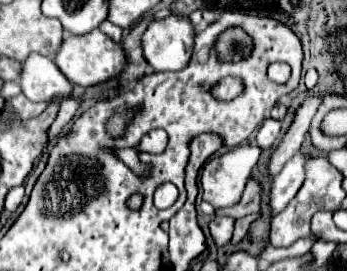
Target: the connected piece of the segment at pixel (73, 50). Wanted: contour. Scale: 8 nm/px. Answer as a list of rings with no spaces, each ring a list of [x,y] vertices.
[[[95,28],[93,32],[81,34],[81,36],[65,32],[61,48],[57,50],[53,62],[59,66],[59,70],[65,74],[65,78],[71,84],[79,84],[87,88],[87,86],[95,86],[119,76],[125,66],[125,54],[123,54],[121,44],[115,44],[109,36],[105,36],[99,28]]]

